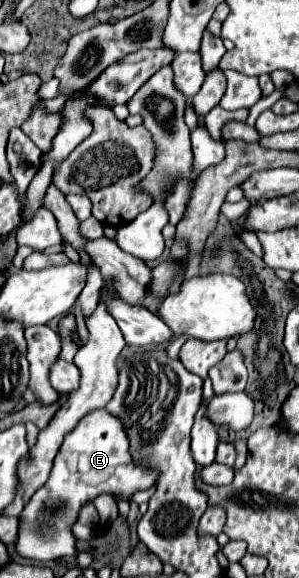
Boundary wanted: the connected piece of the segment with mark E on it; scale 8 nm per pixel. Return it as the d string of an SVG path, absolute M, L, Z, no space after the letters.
M92 410L90 414L86 414L78 426L72 430L72 434L68 434L54 458L54 468L50 472L50 478L46 480L46 484L36 490L36 494L30 498L30 502L26 504L24 512L22 512L22 522L20 522L20 530L18 530L18 540L16 540L16 550L20 552L20 556L32 558L32 560L56 560L62 556L70 556L74 554L74 544L76 538L72 536L72 524L78 518L78 510L84 502L94 500L98 494L106 492L106 494L122 494L126 498L130 498L130 494L134 490L144 490L148 486L152 486L156 482L154 474L148 474L144 468L134 466L132 456L128 452L128 438L126 432L122 428L122 422L108 414L106 410Z

